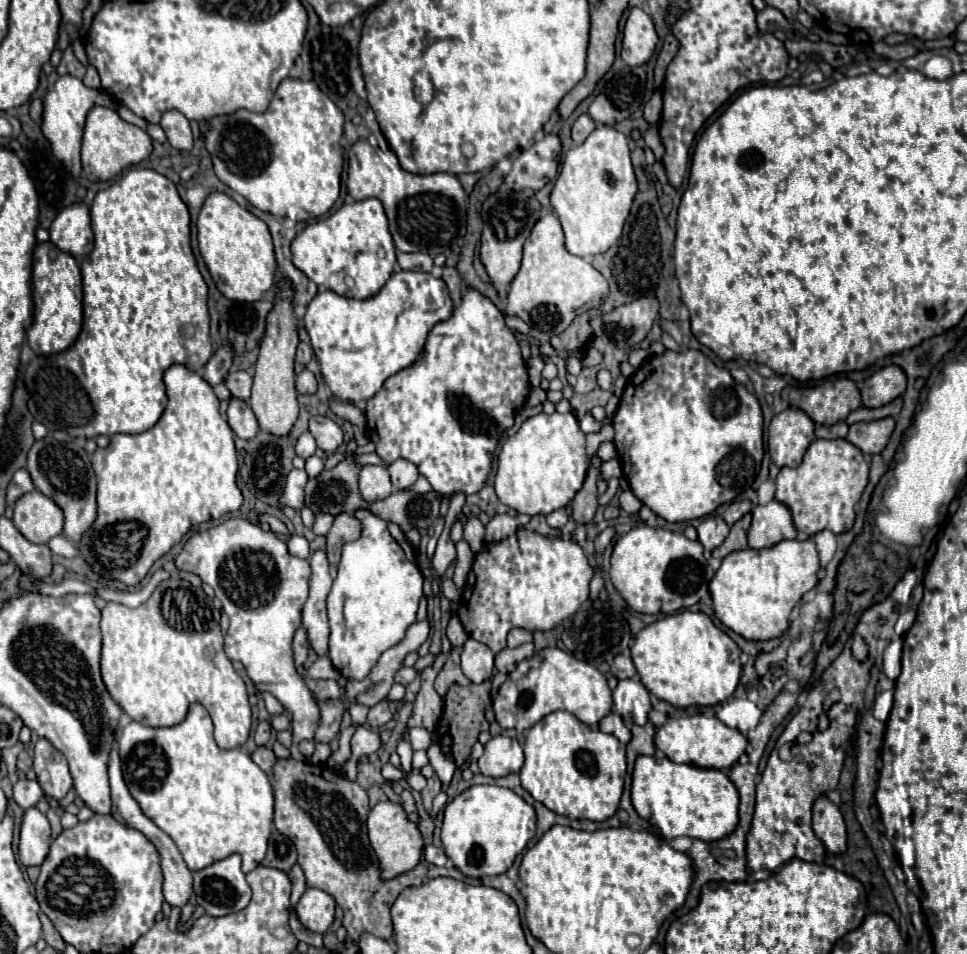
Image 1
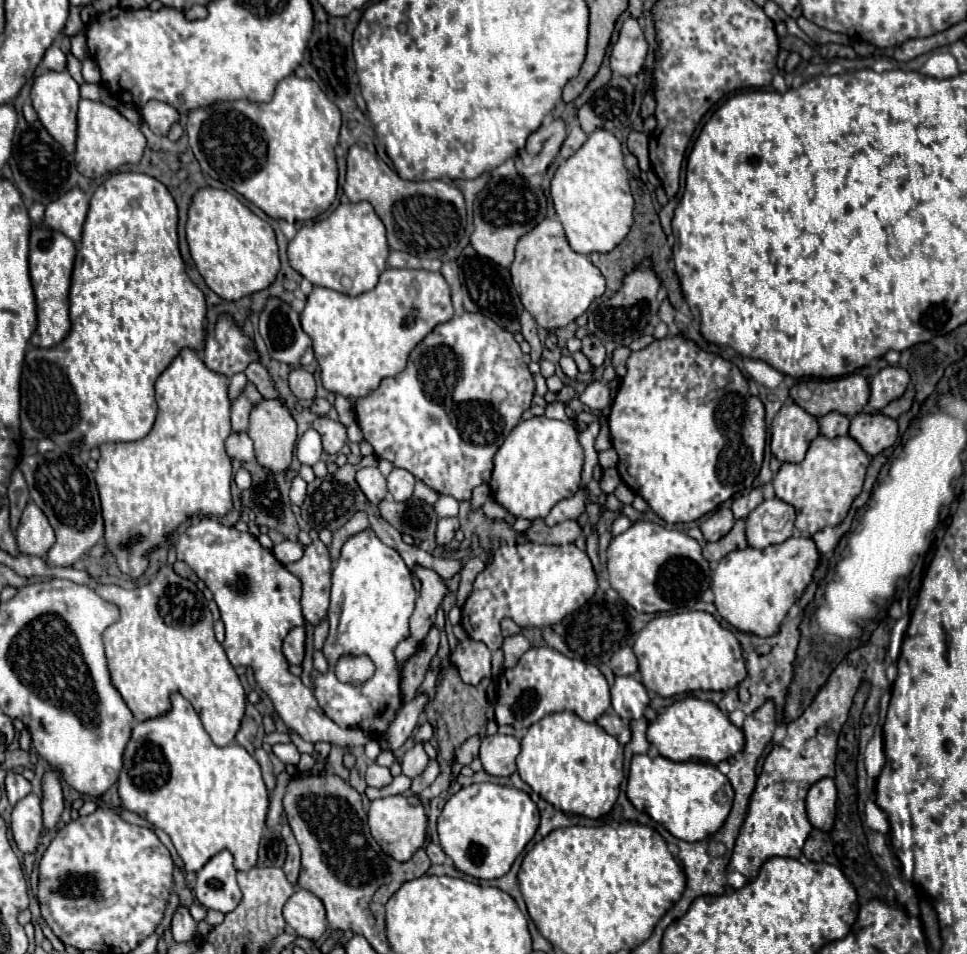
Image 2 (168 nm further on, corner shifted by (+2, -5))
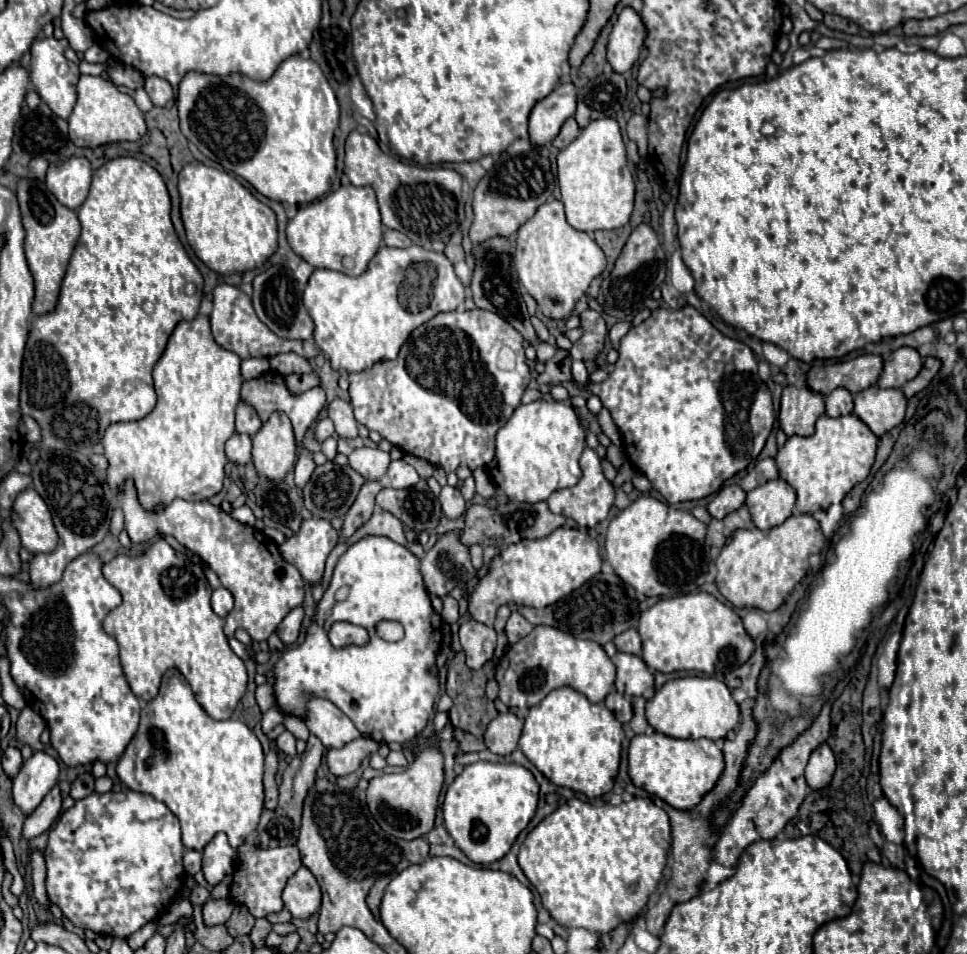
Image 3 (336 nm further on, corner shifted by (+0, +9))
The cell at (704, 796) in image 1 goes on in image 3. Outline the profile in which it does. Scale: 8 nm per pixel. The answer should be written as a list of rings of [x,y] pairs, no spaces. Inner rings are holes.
[[[663,733],[635,735],[629,745],[629,777],[635,787],[663,799],[667,805],[689,811],[717,785],[725,769],[721,749],[709,739],[673,739]]]

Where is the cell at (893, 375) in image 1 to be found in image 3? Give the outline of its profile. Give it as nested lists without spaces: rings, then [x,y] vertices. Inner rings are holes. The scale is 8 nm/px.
[[[901,347],[893,351],[883,365],[883,373],[877,381],[881,389],[901,389],[907,381],[911,381],[921,369],[921,357],[915,349]]]

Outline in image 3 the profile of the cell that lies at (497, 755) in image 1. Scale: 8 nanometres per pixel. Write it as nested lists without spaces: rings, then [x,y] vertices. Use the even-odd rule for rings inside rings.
[[[499,713],[485,731],[485,745],[489,751],[497,755],[511,755],[517,749],[521,731],[523,731],[523,721],[517,719],[517,715]]]

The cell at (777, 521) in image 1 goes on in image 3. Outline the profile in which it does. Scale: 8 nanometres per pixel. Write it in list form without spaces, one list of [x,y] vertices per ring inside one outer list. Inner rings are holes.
[[[783,479],[769,481],[747,493],[751,521],[759,529],[771,529],[791,517],[795,507],[795,491]]]

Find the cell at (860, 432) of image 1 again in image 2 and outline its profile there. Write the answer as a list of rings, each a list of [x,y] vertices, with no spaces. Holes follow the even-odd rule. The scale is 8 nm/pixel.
[[[859,413],[851,419],[849,435],[865,453],[877,455],[897,441],[897,419],[883,413]]]

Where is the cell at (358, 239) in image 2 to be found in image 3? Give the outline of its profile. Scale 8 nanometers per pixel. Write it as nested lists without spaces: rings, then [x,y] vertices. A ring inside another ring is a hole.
[[[347,185],[339,187],[325,199],[309,203],[307,207],[299,209],[293,219],[289,219],[287,241],[295,255],[313,267],[339,271],[351,277],[363,275],[383,243],[383,223],[375,191],[371,187]]]

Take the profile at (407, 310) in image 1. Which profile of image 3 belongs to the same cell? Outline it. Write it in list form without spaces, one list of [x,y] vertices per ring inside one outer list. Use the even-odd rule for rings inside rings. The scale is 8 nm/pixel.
[[[419,245],[407,249],[381,247],[381,251],[377,251],[373,261],[369,263],[369,269],[359,277],[349,277],[329,269],[315,269],[303,293],[303,305],[315,323],[315,333],[313,333],[315,343],[329,357],[331,367],[335,371],[347,371],[347,373],[361,373],[371,369],[377,361],[395,359],[401,345],[407,341],[413,329],[417,329],[419,325],[423,325],[441,311],[457,309],[463,303],[463,299],[465,299],[465,287],[453,273],[451,261],[443,253],[427,251]]]

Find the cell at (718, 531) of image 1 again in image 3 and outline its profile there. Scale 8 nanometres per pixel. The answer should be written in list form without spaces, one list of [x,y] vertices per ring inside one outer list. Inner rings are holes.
[[[731,483],[731,485],[725,485],[715,495],[715,499],[707,505],[707,511],[709,511],[711,517],[721,519],[721,517],[733,513],[735,509],[739,509],[743,503],[745,503],[745,491],[739,485]]]

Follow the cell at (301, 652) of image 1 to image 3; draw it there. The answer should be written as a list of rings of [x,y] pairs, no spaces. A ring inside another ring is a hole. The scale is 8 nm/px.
[[[303,607],[293,609],[277,627],[277,635],[285,645],[293,645],[299,637],[299,629],[301,629],[301,621],[303,621]]]

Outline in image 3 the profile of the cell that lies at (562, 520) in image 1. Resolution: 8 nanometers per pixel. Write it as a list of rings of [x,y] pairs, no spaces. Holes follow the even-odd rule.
[[[589,447],[581,455],[581,471],[583,471],[583,477],[579,479],[579,483],[575,487],[569,487],[569,489],[557,489],[547,499],[547,505],[549,505],[549,509],[553,513],[571,517],[571,519],[577,521],[579,527],[591,529],[599,521],[607,519],[609,509],[613,505],[613,499],[615,499],[615,491],[613,491],[613,485],[603,477],[603,469],[601,469],[601,461],[599,461],[597,453],[593,449],[589,449]]]

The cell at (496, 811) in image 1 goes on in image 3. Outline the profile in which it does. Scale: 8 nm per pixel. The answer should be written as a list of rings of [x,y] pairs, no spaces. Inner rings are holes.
[[[471,763],[449,785],[443,801],[445,829],[455,845],[479,865],[489,865],[505,857],[517,835],[529,825],[535,815],[539,785],[531,771],[509,763]]]

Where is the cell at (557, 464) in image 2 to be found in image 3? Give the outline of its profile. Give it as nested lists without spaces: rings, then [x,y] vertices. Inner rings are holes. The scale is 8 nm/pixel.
[[[539,399],[529,405],[519,405],[499,429],[495,465],[491,465],[489,475],[495,477],[499,491],[511,501],[547,501],[553,491],[573,487],[581,479],[579,457],[585,447],[585,429],[575,409],[559,401]]]

